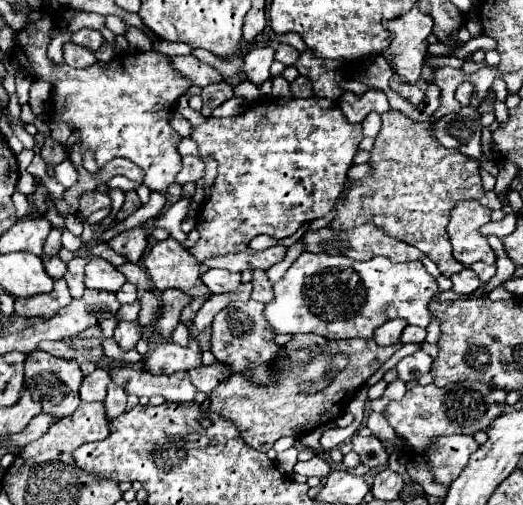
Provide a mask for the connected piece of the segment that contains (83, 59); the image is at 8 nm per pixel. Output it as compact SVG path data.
M66 43L64 45L64 61L73 68L84 69L90 67L92 63L96 63L94 53L88 53L86 48Z

